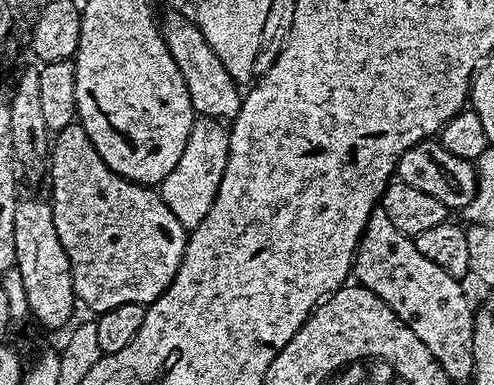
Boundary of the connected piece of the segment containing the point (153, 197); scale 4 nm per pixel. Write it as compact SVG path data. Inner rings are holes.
M74 121L70 127L52 136L47 172L49 183L53 186L51 202L55 217L55 233L59 233L59 245L71 261L73 288L78 300L93 310L93 313L110 311L119 305L132 303L154 303L171 285L175 273L185 256L187 231L182 223L177 222L175 213L167 209L160 194L152 186L132 183L117 175L99 157L91 145L91 137L81 128L80 122Z

